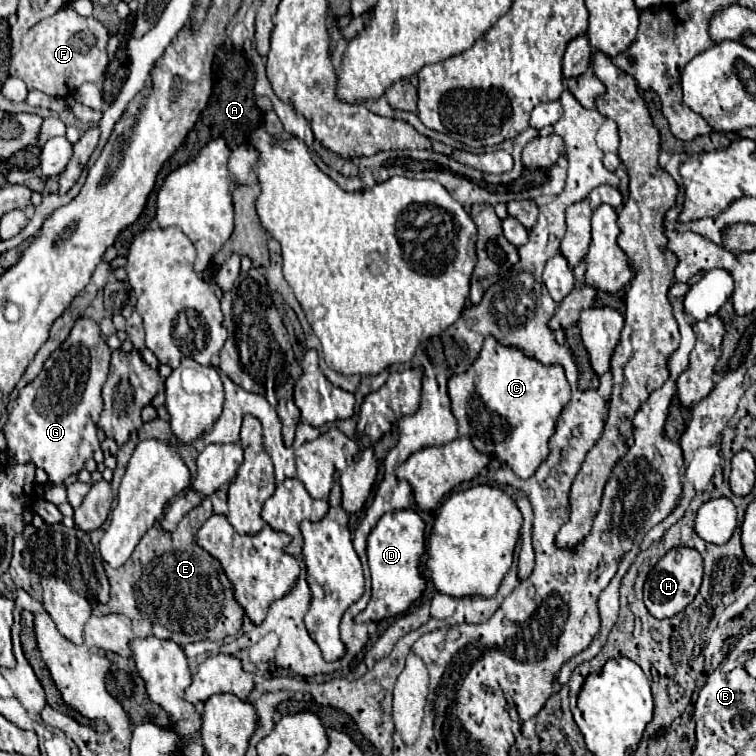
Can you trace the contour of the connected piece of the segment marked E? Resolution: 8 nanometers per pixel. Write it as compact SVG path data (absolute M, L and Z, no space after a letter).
M205 498L183 516L173 532L165 532L159 522L155 523L121 568L105 566L111 584L111 600L105 606L97 606L93 614L123 614L131 618L137 638L157 636L161 640L173 640L179 646L203 638L219 642L227 636L235 636L241 630L245 612L237 604L233 586L219 560L195 542L195 532L211 514L211 500Z

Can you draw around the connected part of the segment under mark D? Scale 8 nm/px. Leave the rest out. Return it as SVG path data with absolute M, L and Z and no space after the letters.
M393 510L381 516L377 526L367 536L367 558L371 568L371 600L355 622L379 622L405 612L423 592L425 580L419 572L419 558L425 552L425 524L421 516L407 510Z

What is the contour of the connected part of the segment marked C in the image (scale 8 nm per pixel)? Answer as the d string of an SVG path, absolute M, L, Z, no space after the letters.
M487 336L479 358L467 372L449 378L451 412L457 420L459 436L467 436L479 452L505 462L519 478L533 476L539 464L549 456L549 438L555 432L557 416L569 402L569 396L571 390L561 366L543 366L517 348L501 346L493 336Z

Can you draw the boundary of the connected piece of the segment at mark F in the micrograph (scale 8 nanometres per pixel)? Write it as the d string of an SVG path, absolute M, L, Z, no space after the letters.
M71 6L35 24L25 36L21 50L9 62L9 74L21 78L29 90L39 90L49 96L69 96L83 82L103 82L103 72L109 64L105 46L109 34L95 18L79 16Z

